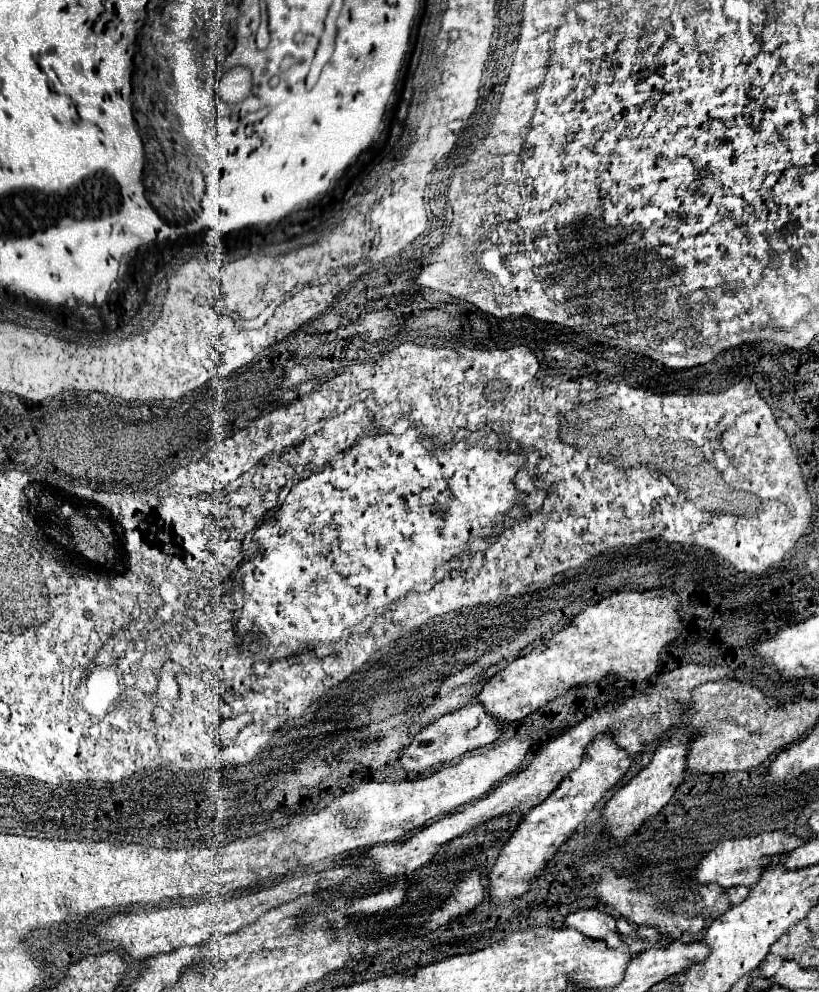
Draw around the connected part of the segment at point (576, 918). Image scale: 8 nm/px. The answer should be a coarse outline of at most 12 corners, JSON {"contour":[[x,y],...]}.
{"contour":[[581,908],[565,918],[589,938],[609,948],[625,948],[615,918],[603,910]]}

